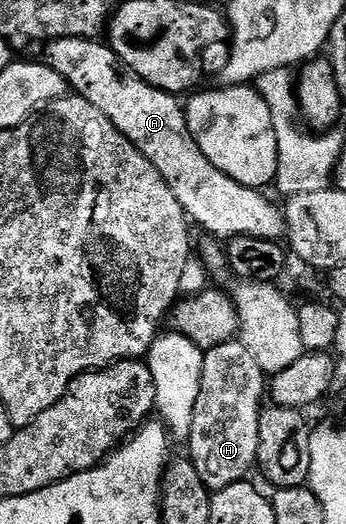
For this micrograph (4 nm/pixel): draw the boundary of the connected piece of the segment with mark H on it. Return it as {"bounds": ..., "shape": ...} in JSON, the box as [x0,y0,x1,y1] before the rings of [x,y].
{"bounds":[185,341,265,493],"shape":[[[232,341],[225,345],[217,345],[217,349],[209,349],[203,353],[203,368],[201,369],[201,393],[197,393],[197,405],[193,409],[193,425],[189,437],[185,441],[185,447],[188,447],[191,464],[201,473],[201,481],[205,481],[208,491],[214,493],[225,489],[234,483],[242,483],[248,478],[247,475],[252,470],[256,470],[259,462],[259,417],[265,410],[265,374],[261,366],[257,365],[257,360],[249,353],[249,349],[240,341]]]}

